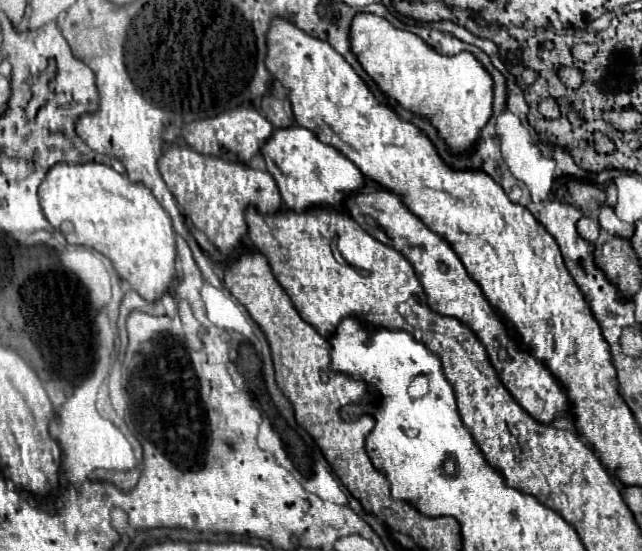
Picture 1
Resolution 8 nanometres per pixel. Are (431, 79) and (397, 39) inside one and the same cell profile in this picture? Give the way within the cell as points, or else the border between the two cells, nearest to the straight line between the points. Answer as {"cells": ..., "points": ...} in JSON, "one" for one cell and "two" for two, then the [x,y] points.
{"cells":"one","points":[[415,48]]}

